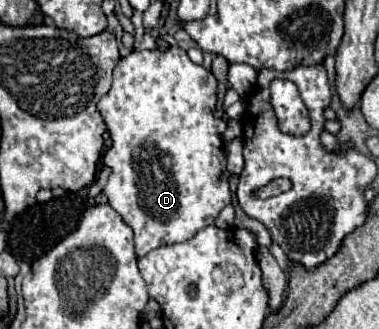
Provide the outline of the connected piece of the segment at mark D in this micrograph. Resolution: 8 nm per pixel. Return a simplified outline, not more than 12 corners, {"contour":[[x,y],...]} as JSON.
{"contour":[[134,50],[98,102],[136,256],[232,202],[216,78]]}

